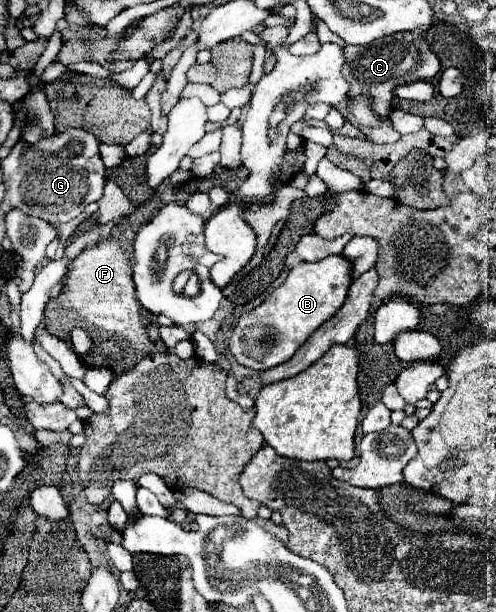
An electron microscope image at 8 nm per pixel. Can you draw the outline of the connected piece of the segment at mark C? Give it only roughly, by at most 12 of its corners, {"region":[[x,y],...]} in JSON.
{"region":[[394,33],[346,45],[348,97],[392,113],[398,85],[432,79],[424,37]]}

